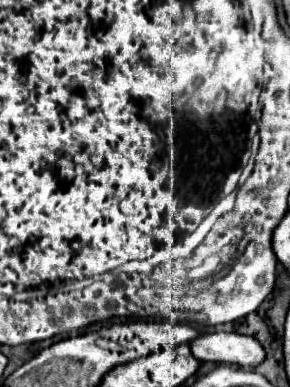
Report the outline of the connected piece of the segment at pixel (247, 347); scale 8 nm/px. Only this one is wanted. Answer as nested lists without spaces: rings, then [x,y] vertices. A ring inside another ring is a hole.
[[[209,333],[197,337],[191,351],[199,361],[231,363],[239,367],[257,367],[265,359],[265,349],[253,337],[239,333]]]

